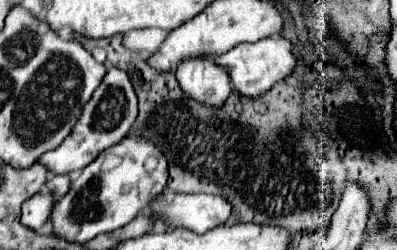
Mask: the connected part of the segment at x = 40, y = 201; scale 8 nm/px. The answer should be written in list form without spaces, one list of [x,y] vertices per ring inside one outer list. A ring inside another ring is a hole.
[[[41,190],[39,194],[31,196],[31,198],[25,200],[25,204],[23,204],[21,224],[25,224],[25,226],[31,228],[31,230],[39,230],[39,228],[47,222],[53,204],[55,204],[55,198],[53,198],[47,190]]]

